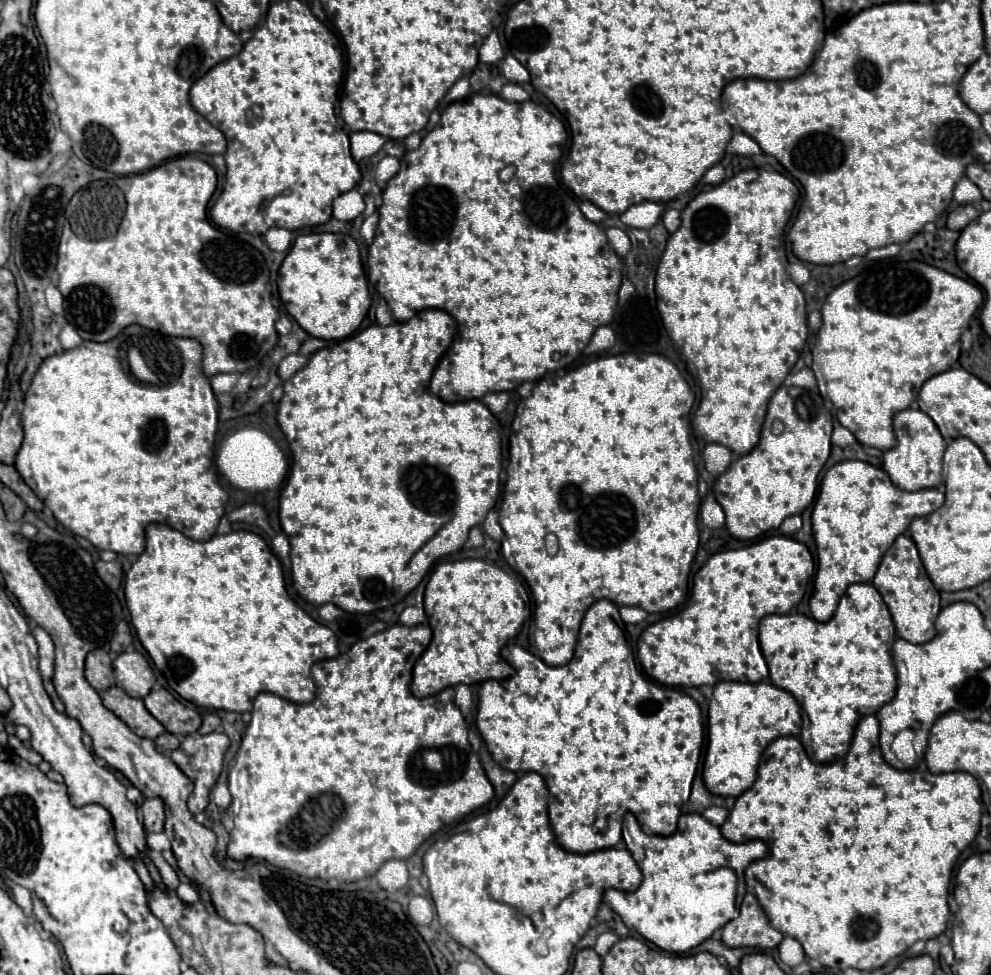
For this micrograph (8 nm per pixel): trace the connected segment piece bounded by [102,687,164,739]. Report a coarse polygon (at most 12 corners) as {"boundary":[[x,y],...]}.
{"boundary":[[120,687],[102,693],[104,707],[138,737],[156,739],[164,727],[142,699]]}

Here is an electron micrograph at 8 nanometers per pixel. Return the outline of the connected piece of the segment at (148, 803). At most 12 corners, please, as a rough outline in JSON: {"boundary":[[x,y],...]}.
{"boundary":[[160,797],[144,799],[146,831],[164,831],[164,803]]}

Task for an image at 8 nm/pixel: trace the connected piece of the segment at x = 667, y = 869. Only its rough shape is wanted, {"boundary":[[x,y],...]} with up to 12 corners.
{"boundary":[[632,813],[644,881],[604,901],[630,931],[683,954],[738,917],[736,877],[770,855],[684,813],[670,837]]}

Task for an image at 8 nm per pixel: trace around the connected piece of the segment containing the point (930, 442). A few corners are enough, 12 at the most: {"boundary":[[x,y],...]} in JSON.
{"boundary":[[918,407],[894,417],[882,469],[904,491],[942,485],[946,441]]}

